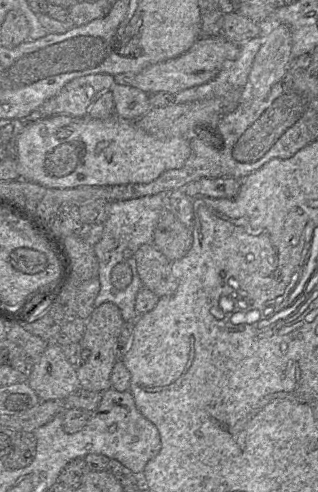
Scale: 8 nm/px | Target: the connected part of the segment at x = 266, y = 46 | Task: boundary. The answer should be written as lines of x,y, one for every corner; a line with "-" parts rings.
281,24
265,30
245,84
241,102
266,99
273,85
286,74
291,61
292,36
288,26

